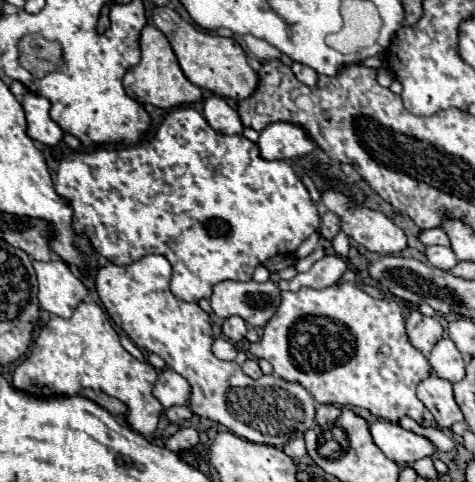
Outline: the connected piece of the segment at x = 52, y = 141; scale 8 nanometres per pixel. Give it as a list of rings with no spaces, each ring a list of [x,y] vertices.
[[[26,93],[22,105],[26,111],[26,121],[28,121],[28,137],[44,145],[58,145],[64,137],[64,131],[60,131],[58,123],[52,123],[52,117],[48,115],[50,111],[48,99]]]

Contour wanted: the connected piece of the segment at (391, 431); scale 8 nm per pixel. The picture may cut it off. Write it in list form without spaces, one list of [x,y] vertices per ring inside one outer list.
[[[374,419],[370,423],[370,433],[376,447],[398,465],[412,465],[414,461],[434,453],[434,445],[426,437],[406,431],[386,419]]]

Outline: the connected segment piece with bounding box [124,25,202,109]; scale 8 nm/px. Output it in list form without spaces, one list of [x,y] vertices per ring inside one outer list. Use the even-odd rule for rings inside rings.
[[[146,25],[142,29],[142,35],[140,35],[140,47],[142,47],[142,59],[138,65],[134,65],[132,69],[126,71],[124,75],[124,89],[126,93],[136,99],[138,103],[142,105],[154,105],[154,107],[160,107],[160,109],[170,109],[170,107],[178,107],[178,105],[190,105],[190,103],[198,103],[202,99],[202,89],[192,85],[178,61],[176,61],[176,55],[166,39],[166,35],[154,27],[154,25]]]

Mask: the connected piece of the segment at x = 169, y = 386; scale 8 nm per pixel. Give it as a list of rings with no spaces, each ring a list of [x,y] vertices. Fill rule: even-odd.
[[[166,369],[164,373],[158,375],[154,395],[164,407],[188,405],[188,381],[176,371]]]

